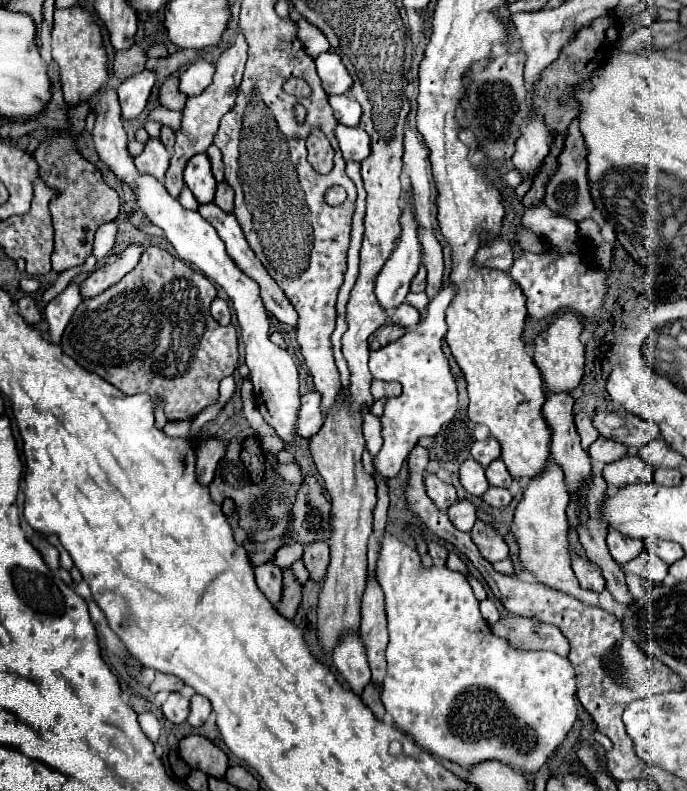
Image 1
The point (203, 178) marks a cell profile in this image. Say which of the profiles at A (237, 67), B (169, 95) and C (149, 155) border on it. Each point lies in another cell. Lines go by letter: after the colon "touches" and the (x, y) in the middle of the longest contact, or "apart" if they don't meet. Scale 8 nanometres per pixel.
A: touches (186, 165)
B: apart
C: apart

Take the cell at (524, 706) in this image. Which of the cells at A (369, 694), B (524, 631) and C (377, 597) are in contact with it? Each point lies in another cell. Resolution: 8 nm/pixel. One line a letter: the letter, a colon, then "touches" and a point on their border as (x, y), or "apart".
A: touches (381, 699)
B: touches (524, 649)
C: touches (386, 625)

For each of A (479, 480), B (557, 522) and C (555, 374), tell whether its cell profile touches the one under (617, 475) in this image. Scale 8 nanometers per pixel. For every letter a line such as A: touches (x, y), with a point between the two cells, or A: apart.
A: apart
B: apart
C: apart

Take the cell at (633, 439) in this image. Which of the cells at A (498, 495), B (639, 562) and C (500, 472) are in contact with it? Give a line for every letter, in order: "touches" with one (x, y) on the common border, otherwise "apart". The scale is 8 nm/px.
A: apart
B: apart
C: apart

